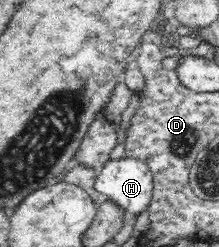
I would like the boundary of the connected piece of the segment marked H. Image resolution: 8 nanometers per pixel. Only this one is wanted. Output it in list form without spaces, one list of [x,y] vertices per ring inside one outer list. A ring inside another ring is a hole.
[[[134,158],[108,160],[99,170],[94,189],[129,216],[137,218],[153,200],[153,175],[144,162]]]

